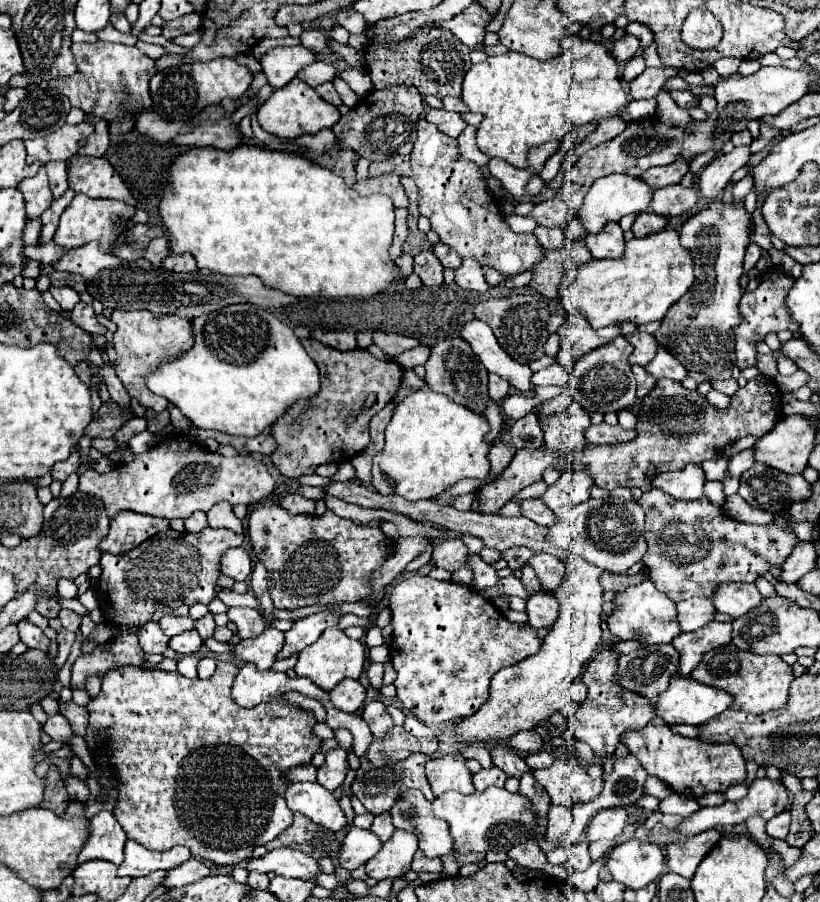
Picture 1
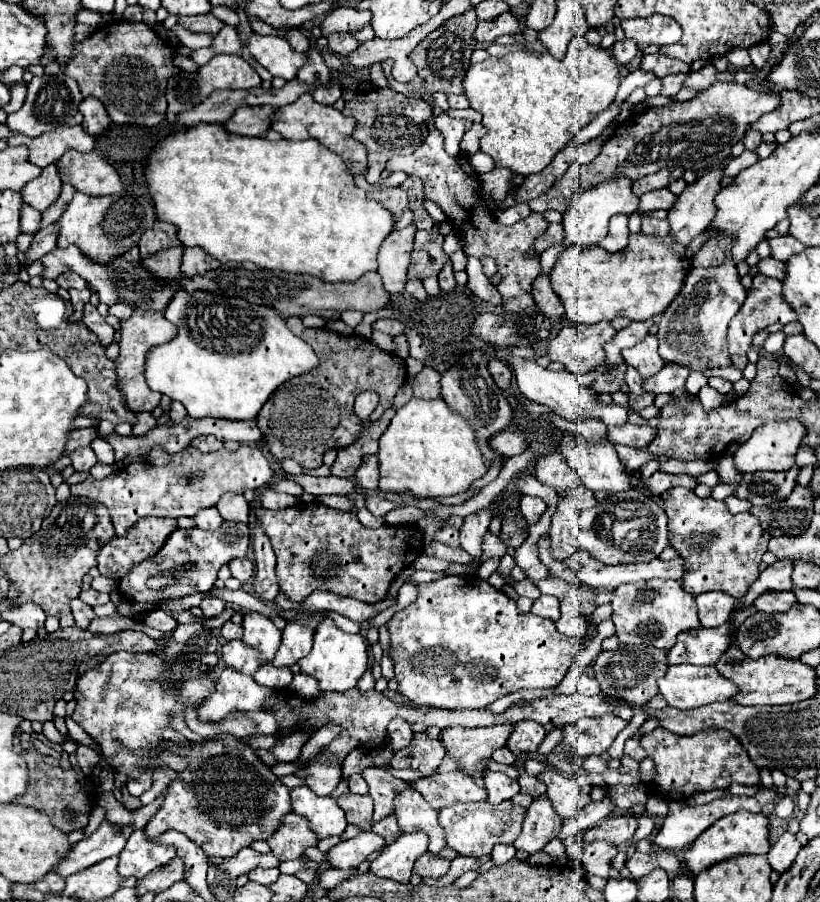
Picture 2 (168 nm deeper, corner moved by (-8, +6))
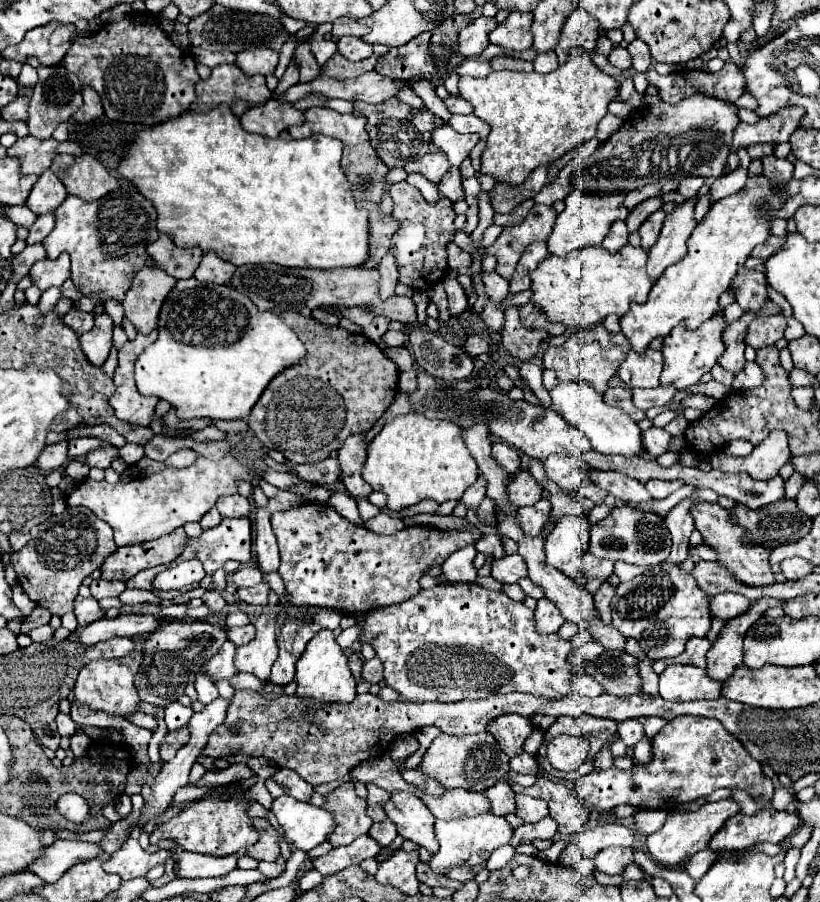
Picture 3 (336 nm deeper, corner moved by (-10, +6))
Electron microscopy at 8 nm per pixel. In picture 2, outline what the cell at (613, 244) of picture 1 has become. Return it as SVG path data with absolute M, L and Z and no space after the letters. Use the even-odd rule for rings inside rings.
M615 215L611 217L611 223L609 223L609 235L603 241L599 241L599 247L603 247L609 253L617 253L627 247L627 239L629 239L627 217Z

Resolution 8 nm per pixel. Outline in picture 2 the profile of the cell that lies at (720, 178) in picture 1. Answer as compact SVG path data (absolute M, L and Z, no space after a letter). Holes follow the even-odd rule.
M711 169L711 173L703 173L693 185L687 185L679 195L679 201L669 211L669 235L683 247L691 243L695 235L707 229L707 221L711 221L711 201L715 193L721 189L723 169Z

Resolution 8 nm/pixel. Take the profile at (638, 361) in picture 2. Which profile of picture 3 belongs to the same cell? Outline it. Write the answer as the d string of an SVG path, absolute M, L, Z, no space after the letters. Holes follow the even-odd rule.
M645 349L645 353L629 351L619 365L619 377L627 387L659 387L659 375L663 367L661 351Z

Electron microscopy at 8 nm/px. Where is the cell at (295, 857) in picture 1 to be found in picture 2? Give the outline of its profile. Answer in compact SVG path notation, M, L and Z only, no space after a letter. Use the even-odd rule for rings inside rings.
M245 847L235 857L229 857L229 859L209 859L209 865L215 865L219 871L229 875L229 879L235 879L239 875L249 873L251 869L255 869L259 865L263 865L267 869L267 867L277 867L279 863L275 861L275 857L271 857L271 853L261 855L261 853L253 851L251 847Z

